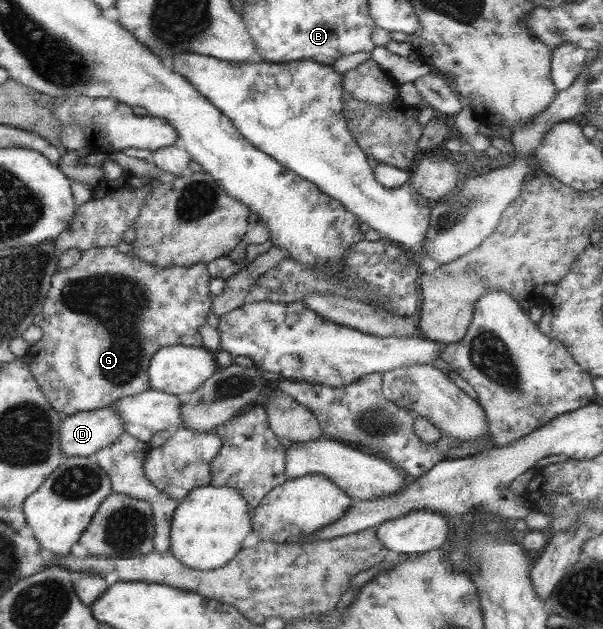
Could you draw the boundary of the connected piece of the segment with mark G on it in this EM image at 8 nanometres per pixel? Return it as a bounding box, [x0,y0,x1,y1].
[26,247,214,417]

